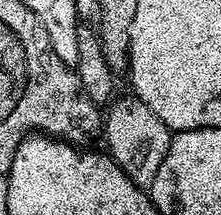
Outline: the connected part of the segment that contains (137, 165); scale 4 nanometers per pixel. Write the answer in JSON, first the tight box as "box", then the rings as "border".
{"box":[103,95,172,188],"border":[[[128,95],[110,104],[110,111],[103,121],[103,138],[107,141],[106,150],[123,172],[138,186],[150,188],[156,179],[157,169],[161,167],[172,132],[143,101],[134,95]]]}

